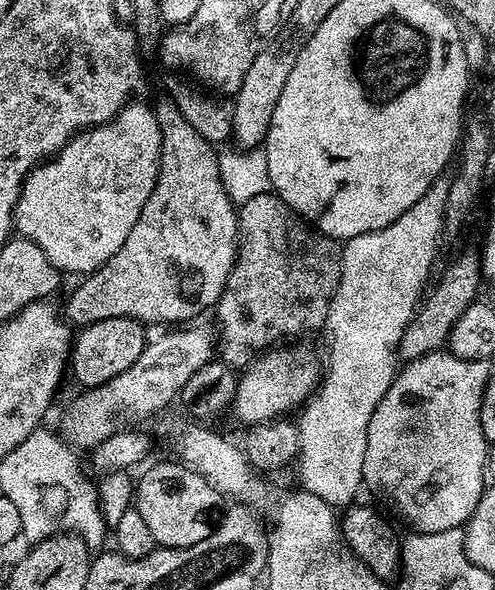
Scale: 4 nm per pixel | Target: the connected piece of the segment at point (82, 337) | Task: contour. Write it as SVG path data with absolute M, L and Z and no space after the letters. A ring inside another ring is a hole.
M116 316L115 318L103 318L94 324L86 324L76 333L71 344L68 367L71 369L71 376L74 376L82 385L82 389L98 388L111 378L123 374L127 366L143 354L147 343L146 325L139 320L132 320L126 316Z

